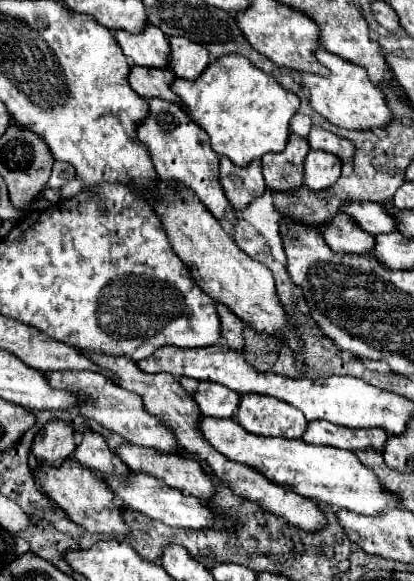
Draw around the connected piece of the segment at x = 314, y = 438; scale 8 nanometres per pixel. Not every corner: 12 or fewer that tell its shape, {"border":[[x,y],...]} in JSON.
{"border":[[309,421],[307,443],[337,449],[383,449],[385,431]]}

